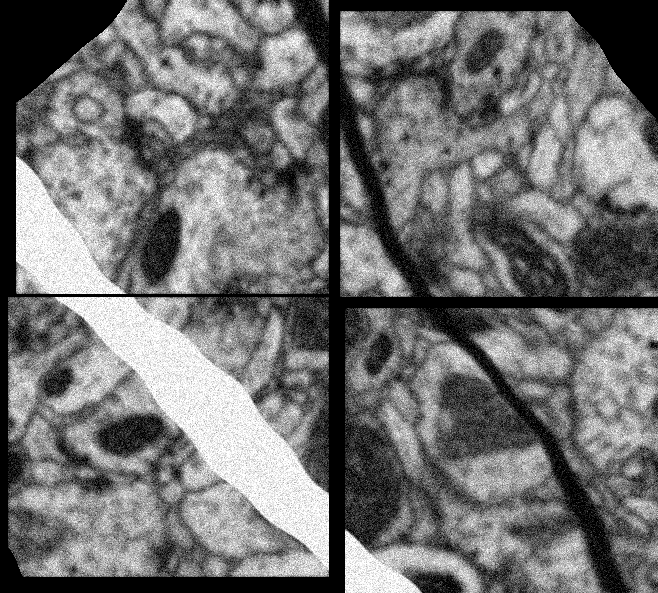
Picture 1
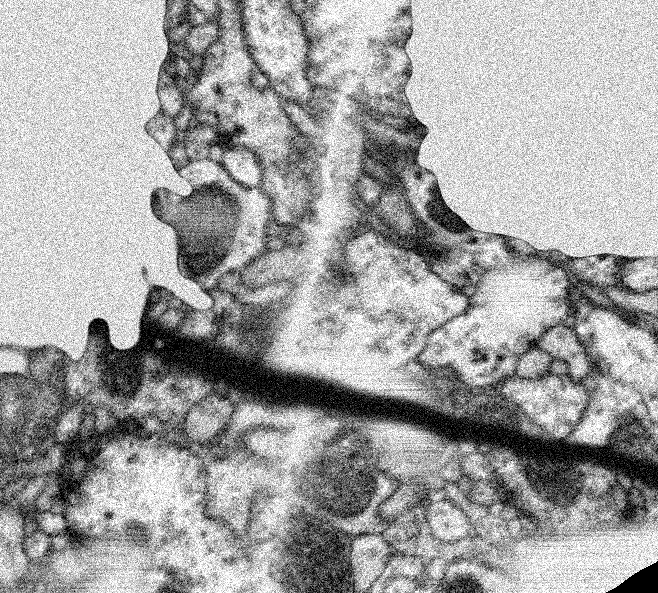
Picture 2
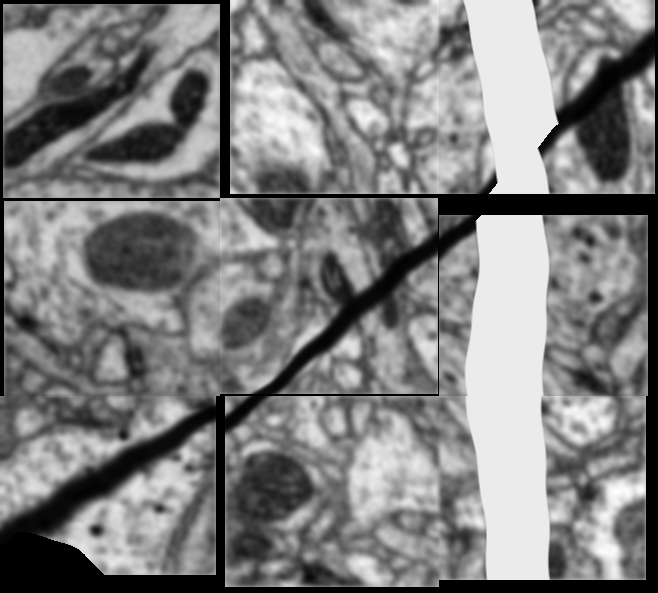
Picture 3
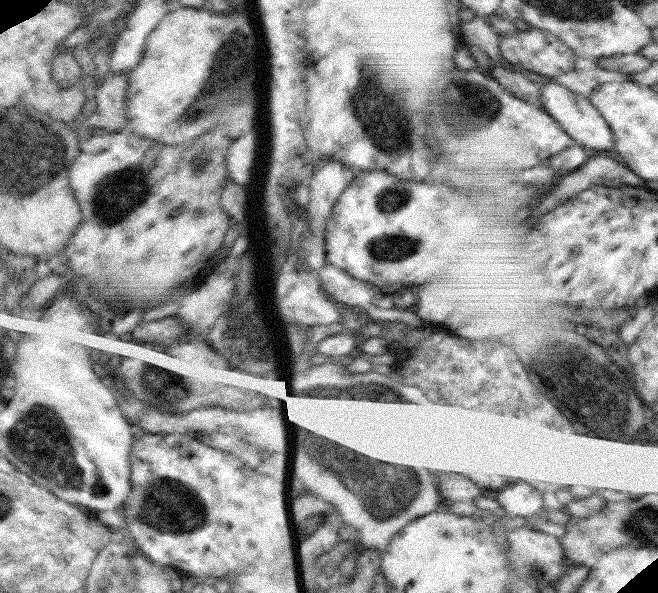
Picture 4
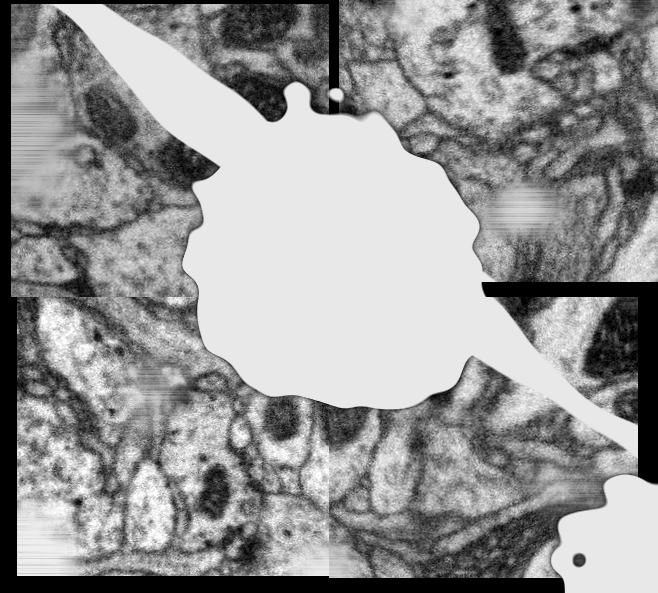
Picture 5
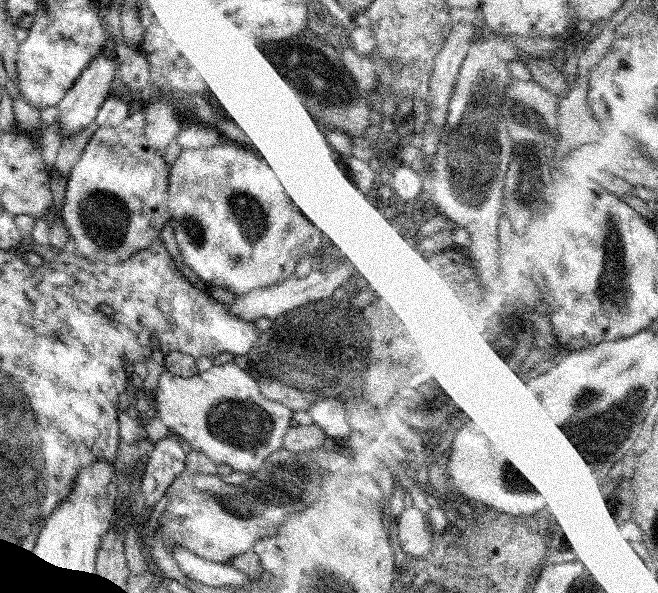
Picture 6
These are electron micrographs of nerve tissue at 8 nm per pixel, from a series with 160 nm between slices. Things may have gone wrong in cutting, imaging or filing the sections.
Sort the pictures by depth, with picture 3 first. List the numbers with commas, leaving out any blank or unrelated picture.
3, 1, 5, 2, 6, 4

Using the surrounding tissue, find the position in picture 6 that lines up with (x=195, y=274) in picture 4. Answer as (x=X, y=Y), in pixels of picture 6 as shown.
(x=332, y=449)

